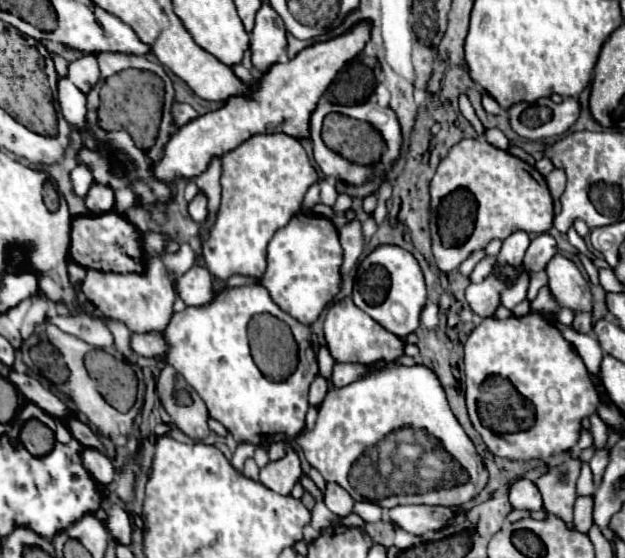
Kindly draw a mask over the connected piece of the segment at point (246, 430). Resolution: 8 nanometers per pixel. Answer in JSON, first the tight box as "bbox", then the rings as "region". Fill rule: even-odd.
{"bbox":[162,284,318,446],"region":[[[262,284],[224,288],[210,304],[196,308],[190,306],[176,312],[162,336],[168,344],[166,362],[172,364],[176,372],[182,374],[186,382],[202,396],[210,418],[222,422],[236,442],[268,446],[278,438],[294,440],[302,432],[308,412],[308,386],[318,374],[316,352],[310,342],[308,326],[280,310]],[[264,312],[284,320],[292,328],[300,348],[298,368],[286,382],[272,382],[264,378],[250,356],[246,338],[248,320]]]}

